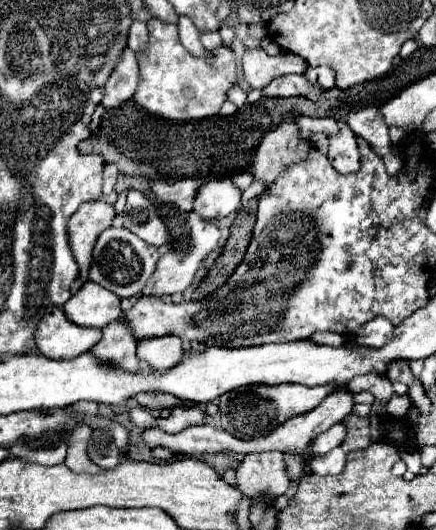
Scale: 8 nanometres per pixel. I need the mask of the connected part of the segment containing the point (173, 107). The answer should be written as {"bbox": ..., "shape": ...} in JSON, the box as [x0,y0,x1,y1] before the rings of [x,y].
{"bbox":[133,18,237,120],"shape":[[[151,18],[147,28],[149,46],[147,52],[139,56],[141,80],[133,101],[147,112],[167,120],[199,120],[219,114],[225,102],[225,92],[237,82],[235,54],[227,46],[219,46],[219,60],[213,66],[207,66],[183,48],[175,24]]]}

